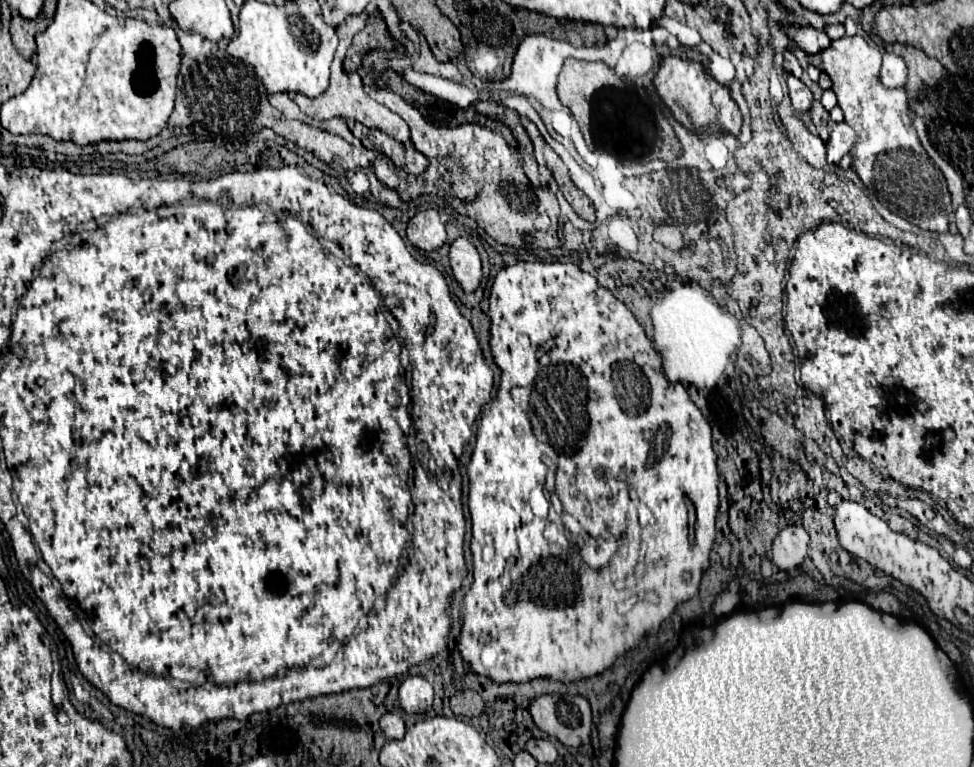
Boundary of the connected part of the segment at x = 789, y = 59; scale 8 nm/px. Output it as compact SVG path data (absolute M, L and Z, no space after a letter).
M786 50L786 54L784 54L784 70L786 70L788 74L796 76L796 78L802 76L802 66L800 66L800 62L796 60L796 56L794 56L790 50Z

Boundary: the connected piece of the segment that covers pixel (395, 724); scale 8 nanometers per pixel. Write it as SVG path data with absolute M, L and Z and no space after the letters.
M386 712L380 718L380 728L386 734L388 740L402 740L404 738L404 720L400 714L394 712Z

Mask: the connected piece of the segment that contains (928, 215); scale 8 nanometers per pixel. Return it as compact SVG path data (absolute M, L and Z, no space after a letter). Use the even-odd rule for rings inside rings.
M856 34L854 38L844 36L834 40L830 48L818 54L808 54L806 58L808 64L816 64L830 76L832 90L844 110L844 122L858 134L852 148L852 160L864 186L880 198L890 212L910 220L918 228L948 232L948 214L952 212L952 206L946 180L916 136L906 108L905 89L890 90L880 84L880 50L870 48L866 40Z

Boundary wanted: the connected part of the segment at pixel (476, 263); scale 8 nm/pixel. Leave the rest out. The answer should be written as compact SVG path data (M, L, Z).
M458 238L450 246L450 266L454 278L458 280L464 292L474 292L480 286L482 280L480 254L474 248L474 244L468 242L466 238Z

